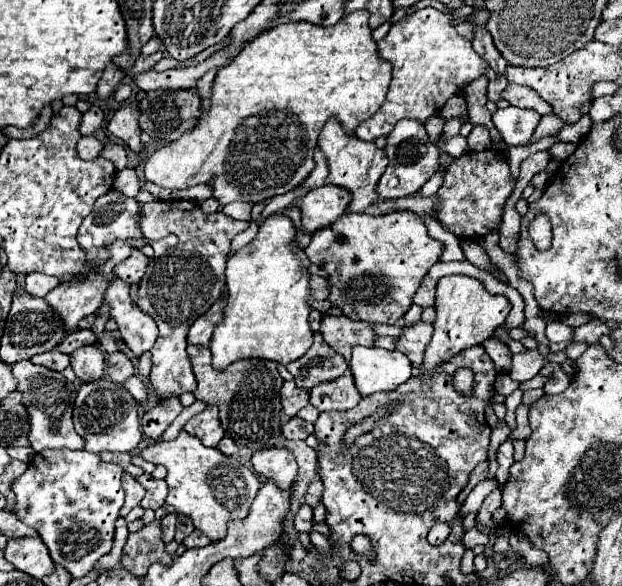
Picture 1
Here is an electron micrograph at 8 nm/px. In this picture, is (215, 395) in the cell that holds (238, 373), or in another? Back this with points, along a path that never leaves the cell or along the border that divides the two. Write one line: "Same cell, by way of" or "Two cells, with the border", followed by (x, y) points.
Same cell, by way of (221, 380)

